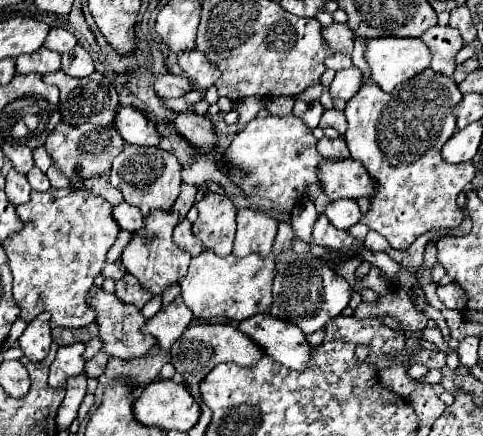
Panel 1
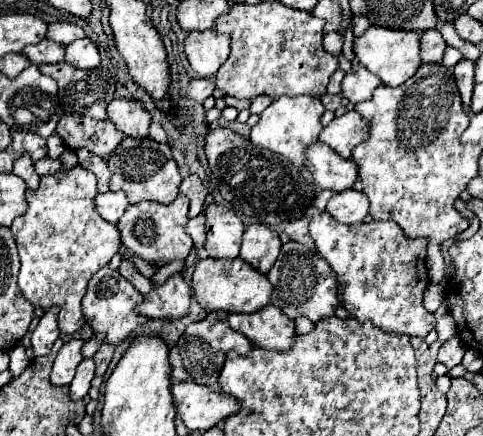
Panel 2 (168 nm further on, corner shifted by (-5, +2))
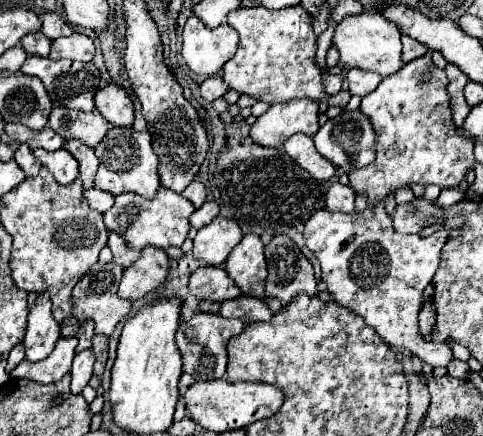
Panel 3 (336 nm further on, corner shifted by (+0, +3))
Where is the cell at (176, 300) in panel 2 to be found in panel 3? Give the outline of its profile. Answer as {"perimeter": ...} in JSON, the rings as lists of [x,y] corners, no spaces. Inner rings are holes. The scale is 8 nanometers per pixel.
{"perimeter":[[[147,245],[141,249],[139,261],[131,265],[131,269],[123,269],[123,279],[119,285],[119,297],[123,299],[139,299],[155,291],[167,277],[167,253],[163,249],[155,249]]]}

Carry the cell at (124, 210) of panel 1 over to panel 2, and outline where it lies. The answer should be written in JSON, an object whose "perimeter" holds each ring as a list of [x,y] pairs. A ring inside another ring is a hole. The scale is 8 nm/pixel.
{"perimeter":[[[106,192],[106,194],[98,194],[96,196],[96,210],[98,210],[98,214],[104,220],[112,222],[112,224],[118,222],[118,218],[124,214],[128,204],[130,202],[128,202],[126,194],[120,194],[120,192]]]}

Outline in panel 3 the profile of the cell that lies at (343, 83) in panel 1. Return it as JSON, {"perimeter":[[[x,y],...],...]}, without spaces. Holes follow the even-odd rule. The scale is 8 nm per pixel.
{"perimeter":[[[349,69],[347,71],[347,81],[349,81],[349,91],[351,95],[365,97],[371,91],[377,89],[377,85],[383,81],[377,73],[365,71],[365,69]]]}

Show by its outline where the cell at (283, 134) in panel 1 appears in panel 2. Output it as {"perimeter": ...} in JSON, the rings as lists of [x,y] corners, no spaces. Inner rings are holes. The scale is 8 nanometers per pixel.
{"perimeter":[[[280,96],[260,114],[258,124],[252,128],[250,142],[254,146],[260,146],[260,148],[266,148],[266,150],[272,150],[272,152],[284,156],[298,170],[302,170],[304,164],[306,164],[308,146],[318,142],[318,134],[322,132],[322,124],[320,124],[320,116],[322,114],[324,114],[324,106],[320,104],[318,98],[310,98],[310,96],[294,96],[294,98]]]}

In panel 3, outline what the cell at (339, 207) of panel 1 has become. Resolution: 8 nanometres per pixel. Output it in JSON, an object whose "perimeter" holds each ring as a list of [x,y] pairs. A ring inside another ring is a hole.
{"perimeter":[[[333,183],[325,195],[325,207],[329,211],[351,213],[355,211],[353,201],[355,201],[355,191],[349,185],[341,185],[341,183]]]}

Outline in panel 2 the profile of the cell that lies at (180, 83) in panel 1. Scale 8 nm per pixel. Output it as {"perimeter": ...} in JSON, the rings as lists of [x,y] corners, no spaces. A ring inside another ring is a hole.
{"perimeter":[[[190,80],[186,86],[186,94],[194,102],[204,102],[208,96],[214,92],[214,82],[212,80]]]}

